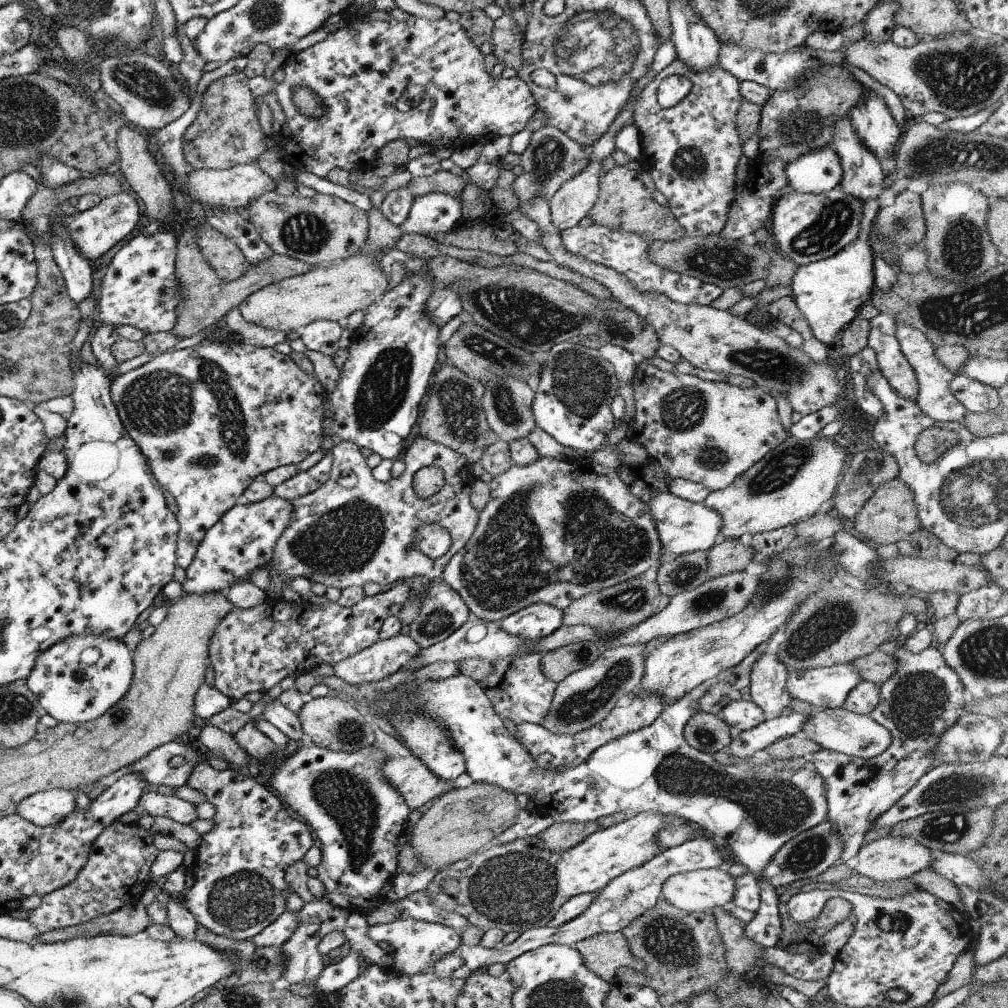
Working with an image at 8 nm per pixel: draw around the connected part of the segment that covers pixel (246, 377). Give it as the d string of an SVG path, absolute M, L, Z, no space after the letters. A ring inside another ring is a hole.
M201 340L189 348L164 352L155 356L141 366L134 368L124 374L111 379L110 398L115 406L119 420L129 435L129 438L139 447L141 454L145 457L148 469L153 478L157 480L158 486L167 490L177 506L178 537L175 549L175 566L186 569L193 560L195 551L205 531L211 528L227 510L235 505L235 500L243 494L245 488L259 475L264 475L269 470L287 465L296 465L311 452L319 450L321 442L321 422L323 419L323 404L325 390L317 382L315 375L303 372L297 367L289 355L277 352L273 347L259 348L253 345L239 344L236 341L228 340L219 344L210 343L208 340Z

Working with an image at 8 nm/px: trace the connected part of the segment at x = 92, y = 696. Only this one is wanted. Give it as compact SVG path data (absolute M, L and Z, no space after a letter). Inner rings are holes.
M69 636L41 652L24 680L43 713L58 723L88 723L115 706L132 679L132 653L120 640Z

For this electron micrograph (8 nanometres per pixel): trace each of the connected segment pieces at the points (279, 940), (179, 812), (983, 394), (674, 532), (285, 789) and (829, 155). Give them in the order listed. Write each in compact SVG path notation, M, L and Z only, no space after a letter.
M283 911L271 924L252 936L251 942L261 948L281 947L283 942L287 942L289 936L297 930L297 926L299 926L297 912Z
M145 792L139 796L137 806L151 816L166 816L179 824L189 825L197 819L195 806L190 802L183 802L173 795L161 795L155 792Z
M957 374L949 382L949 392L968 412L989 412L1000 407L997 389L963 375Z
M657 492L645 502L645 506L647 506L647 510L653 518L653 526L657 530L657 538L661 544L661 554L659 554L661 560L708 550L718 541L717 532L721 528L721 516L701 503L683 500L669 492Z
M371 745L361 752L331 752L331 750L325 750L325 748L319 748L319 746L307 746L307 748L300 747L298 750L292 752L291 756L287 756L279 766L275 767L275 772L271 772L271 778L269 778L266 786L268 786L273 793L281 800L285 807L291 808L299 818L303 818L304 823L309 827L311 834L315 838L315 842L321 851L321 862L317 864L315 869L317 870L317 880L319 880L324 887L324 893L315 898L315 901L327 900L333 908L342 908L348 911L362 912L365 915L371 911L376 905L385 901L385 898L381 898L379 890L393 878L393 874L396 872L398 866L398 854L397 854L397 838L405 832L407 828L407 820L409 809L405 804L401 794L381 776L379 768L383 766L385 762L385 754L381 750L377 750L375 746Z
M830 146L797 156L784 167L787 188L799 193L829 192L842 178L839 156Z

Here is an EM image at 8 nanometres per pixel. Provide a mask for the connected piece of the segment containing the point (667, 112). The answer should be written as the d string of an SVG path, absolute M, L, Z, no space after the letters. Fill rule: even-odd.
M673 59L669 66L665 66L643 88L645 90L641 90L633 102L633 124L637 127L641 145L640 167L649 174L655 188L665 197L665 208L675 216L685 234L690 237L717 235L725 226L729 204L735 196L734 172L741 156L741 140L736 129L736 114L742 101L739 81L729 72L721 70L719 65L703 72L693 72L691 68L685 68L681 60ZM667 76L683 76L689 80L691 88L689 94L677 104L660 107L656 92L661 81Z

